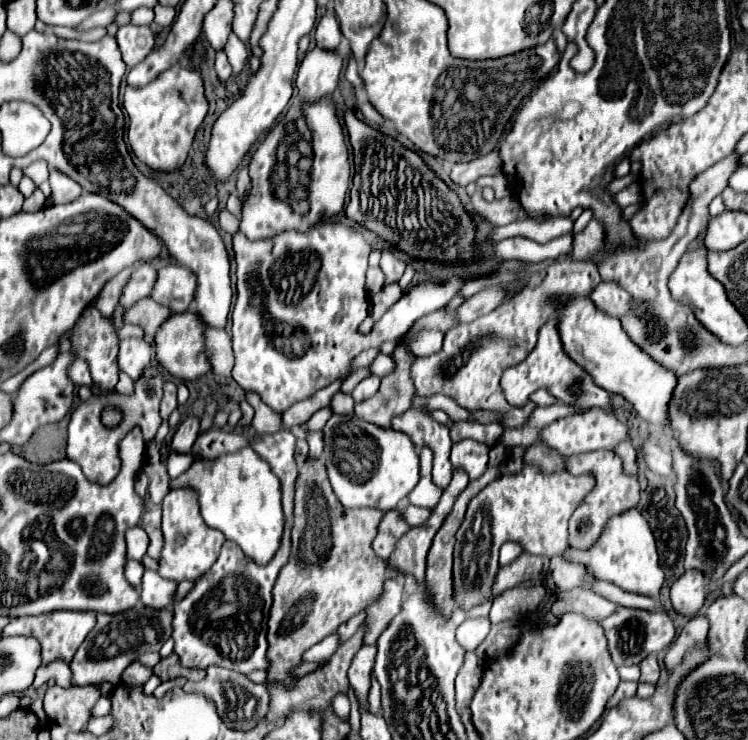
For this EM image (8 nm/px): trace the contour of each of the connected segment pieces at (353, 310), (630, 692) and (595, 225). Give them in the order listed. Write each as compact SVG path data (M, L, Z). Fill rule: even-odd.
M325 222L325 224L317 224L313 228L309 228L307 232L297 232L297 230L287 230L281 232L273 238L267 240L247 240L243 236L243 232L235 232L233 234L233 252L235 252L235 262L237 262L237 302L231 314L233 320L233 328L231 328L231 336L233 336L233 354L235 354L235 368L233 368L233 378L235 382L245 390L245 392L257 392L261 396L261 400L275 412L285 412L287 408L291 408L295 402L313 396L317 390L329 386L333 380L337 380L339 376L347 376L349 372L349 364L351 360L367 350L371 344L367 340L367 334L359 332L359 324L367 318L367 290L365 290L365 272L367 272L367 256L371 252L369 242L361 236L361 232L353 226L345 226L341 222ZM271 320L277 320L277 324L283 324L283 332L287 336L277 336L271 338ZM293 324L303 324L303 336L293 332Z
M621 682L621 684L617 686L617 690L615 690L615 694L611 696L611 700L607 702L607 708L617 706L623 698L635 696L635 692L637 692L637 682Z
M595 218L573 238L573 256L575 260L587 260L599 248L603 248L603 226Z

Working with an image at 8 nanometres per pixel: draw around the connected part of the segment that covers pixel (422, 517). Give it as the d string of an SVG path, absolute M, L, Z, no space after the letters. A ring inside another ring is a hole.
M409 504L402 510L402 516L405 516L405 520L407 520L411 526L415 526L415 524L423 524L423 522L429 518L431 512L431 509L420 508Z

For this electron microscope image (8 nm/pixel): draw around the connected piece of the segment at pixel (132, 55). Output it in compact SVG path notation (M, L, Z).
M127 24L127 26L119 28L115 38L123 52L123 62L129 68L139 64L153 50L153 44L155 44L155 38L153 38L153 32L149 26Z

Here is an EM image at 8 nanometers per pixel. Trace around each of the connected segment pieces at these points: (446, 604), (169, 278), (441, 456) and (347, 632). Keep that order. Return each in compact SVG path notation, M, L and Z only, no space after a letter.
M488 466L485 473L477 480L469 482L468 486L457 496L455 504L453 504L453 510L449 512L449 516L445 518L443 526L439 528L439 532L435 534L433 538L433 546L429 550L429 556L427 556L427 580L431 584L431 592L435 596L435 602L441 606L441 610L445 614L451 612L451 608L455 606L455 600L453 600L453 588L451 588L451 568L453 568L453 546L455 546L455 532L459 530L461 522L463 522L463 516L465 516L465 508L467 504L471 502L471 498L492 482L495 478L500 476L499 467Z
M165 266L157 274L157 284L151 298L165 304L173 312L185 312L193 304L193 294L197 288L197 276L185 266Z
M411 408L391 422L395 430L407 432L407 436L413 440L415 446L427 446L433 450L433 482L441 488L445 488L451 480L451 436L449 428L445 424L439 424L431 418L429 408Z
M359 612L357 616L353 616L353 620L347 620L347 622L343 622L339 628L337 628L337 634L339 634L339 640L341 642L345 642L359 626L361 626L361 622L365 620L365 612Z

